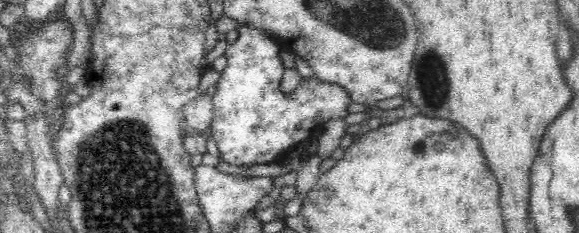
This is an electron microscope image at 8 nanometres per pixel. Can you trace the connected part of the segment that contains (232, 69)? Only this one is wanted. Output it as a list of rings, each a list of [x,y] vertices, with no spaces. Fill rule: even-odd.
[[[251,23],[239,24],[237,27],[237,40],[233,44],[228,44],[225,48],[225,58],[227,65],[221,71],[221,76],[217,80],[217,91],[212,96],[213,116],[210,124],[211,136],[217,142],[219,159],[229,164],[237,166],[255,166],[255,164],[271,164],[293,146],[303,143],[309,136],[317,134],[317,130],[322,130],[329,120],[339,120],[349,116],[349,104],[352,103],[349,91],[332,84],[322,82],[319,78],[303,78],[299,86],[293,92],[283,92],[281,90],[281,80],[284,66],[279,58],[281,48],[275,43],[275,39],[261,27],[255,27]]]

